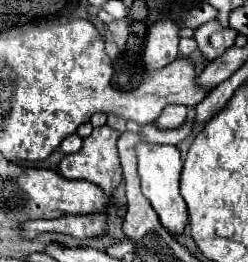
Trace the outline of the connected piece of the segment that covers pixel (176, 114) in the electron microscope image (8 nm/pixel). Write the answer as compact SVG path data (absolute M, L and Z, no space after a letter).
M166 106L162 110L162 114L158 116L158 120L154 122L158 130L174 130L174 128L180 128L186 120L186 106Z

